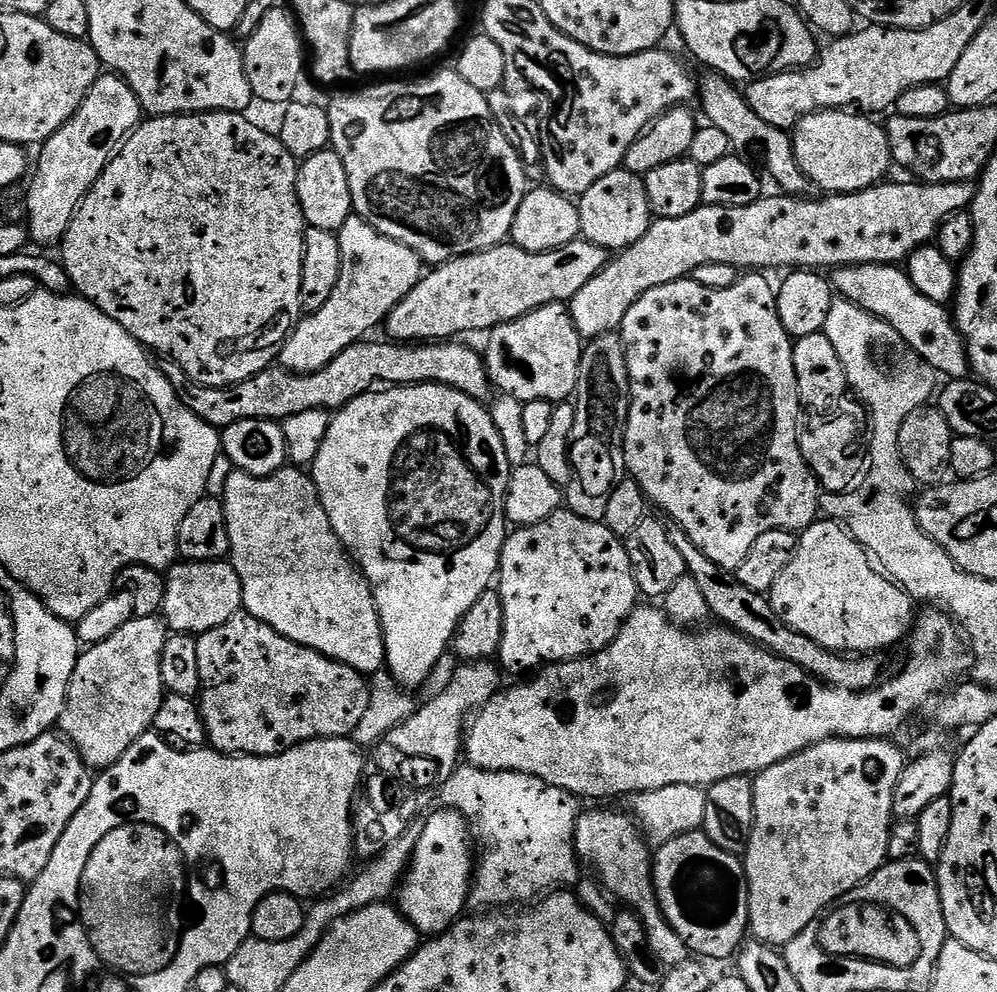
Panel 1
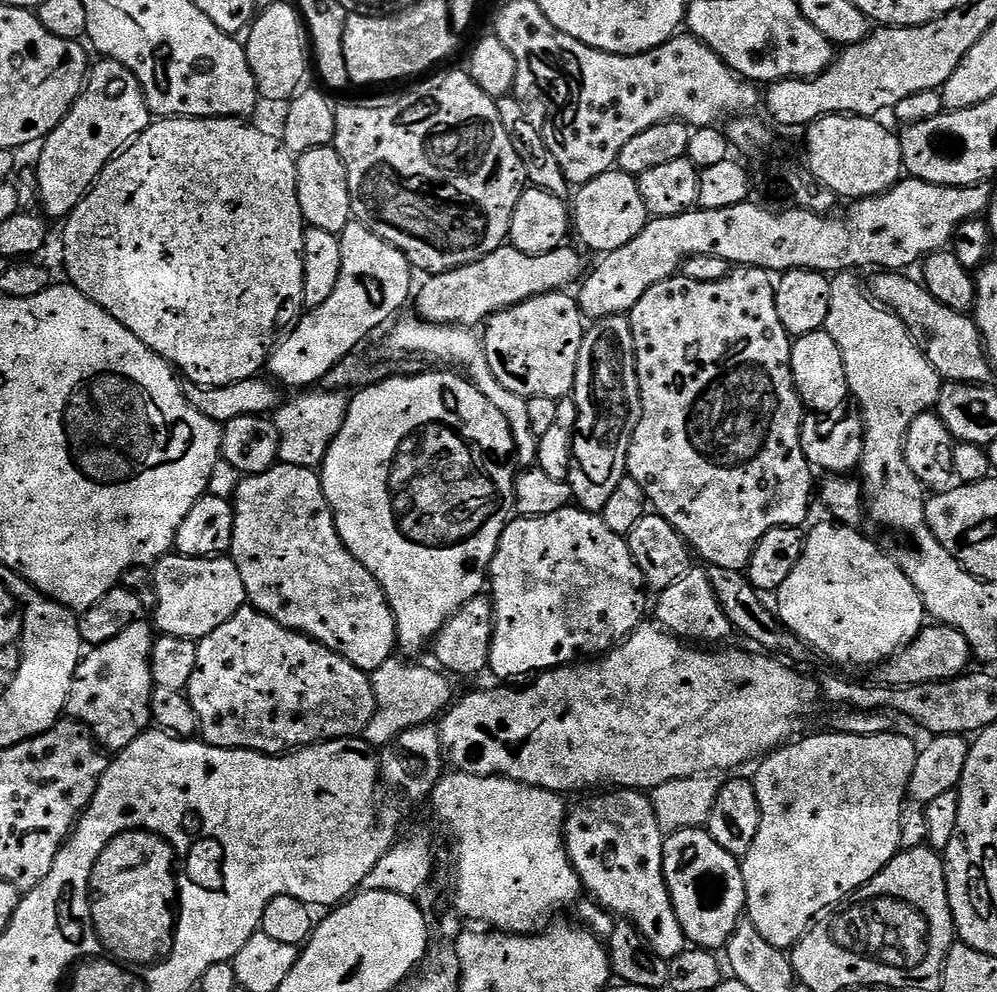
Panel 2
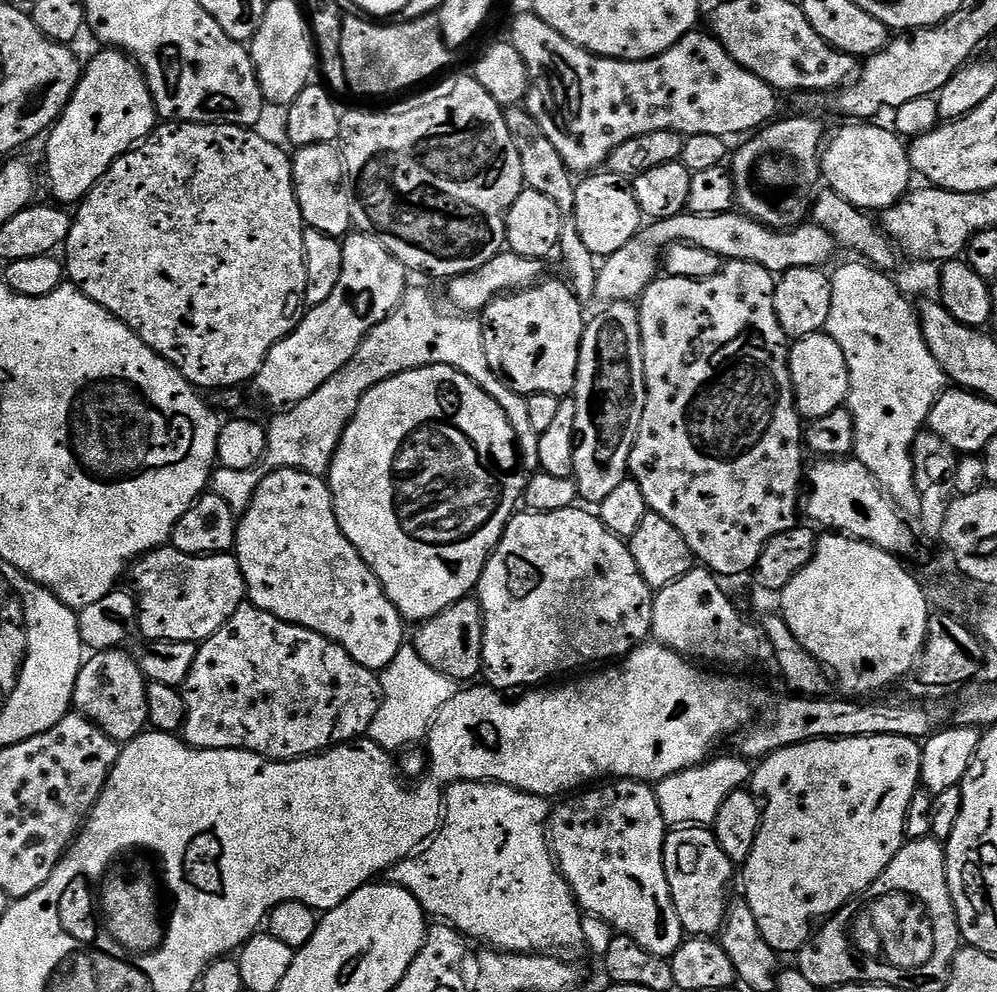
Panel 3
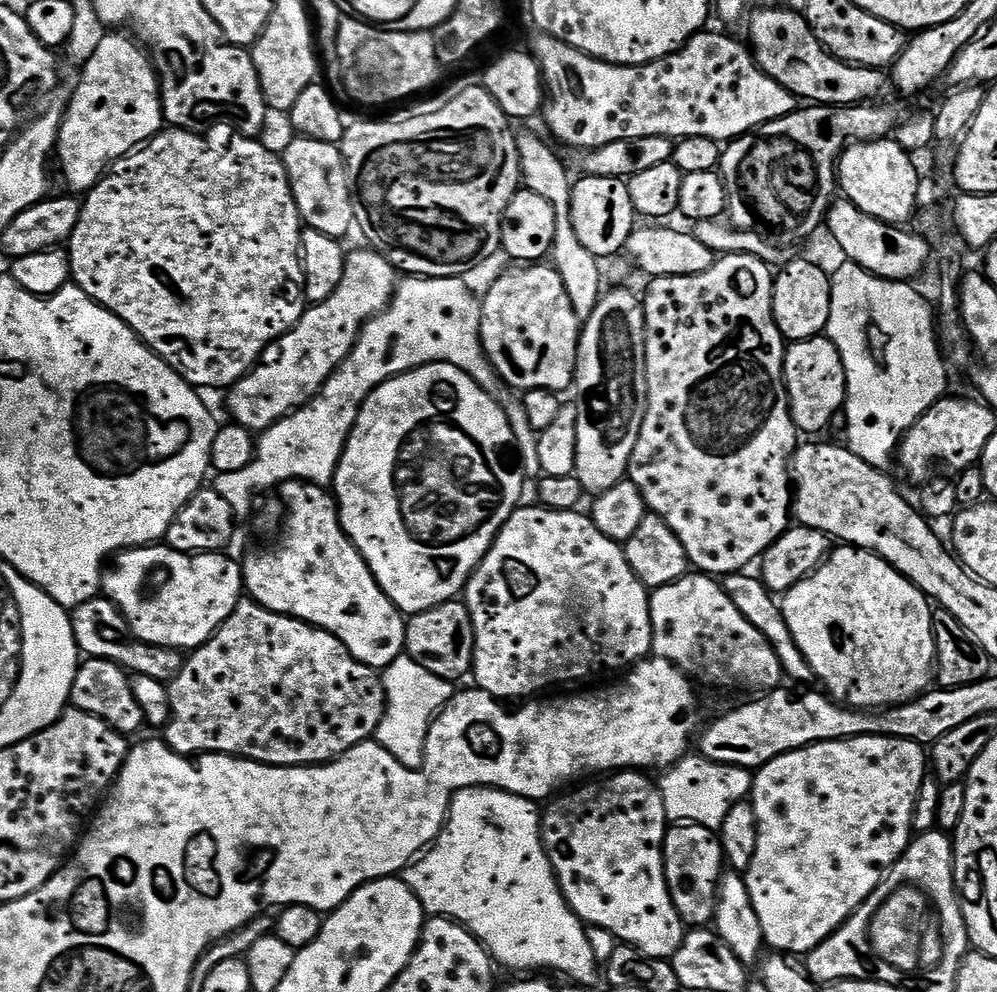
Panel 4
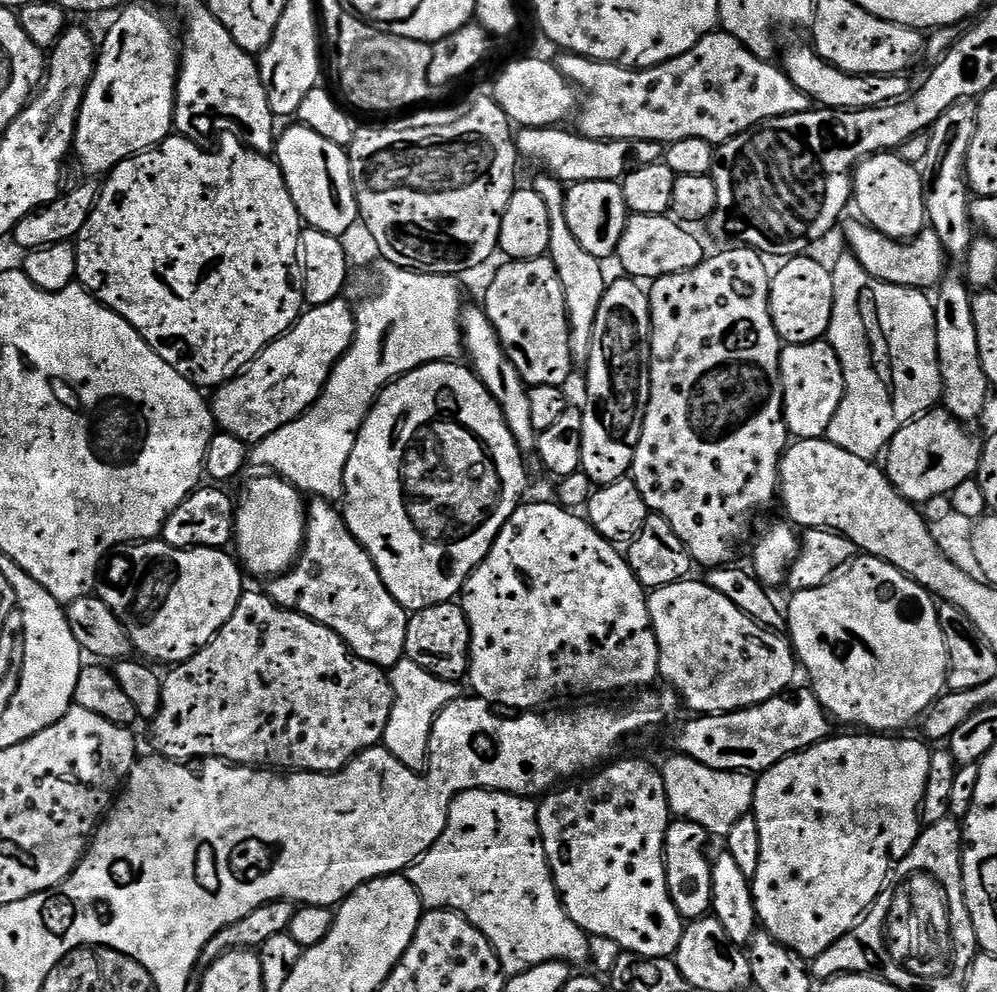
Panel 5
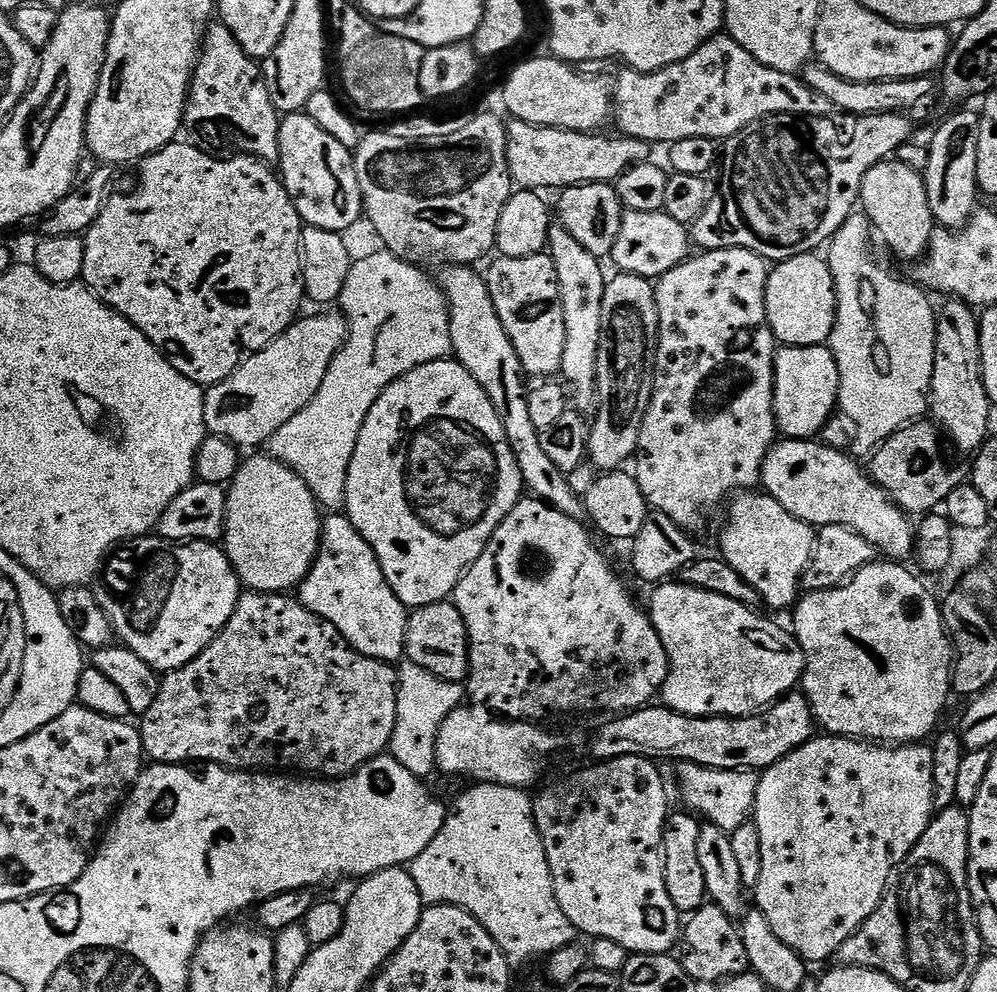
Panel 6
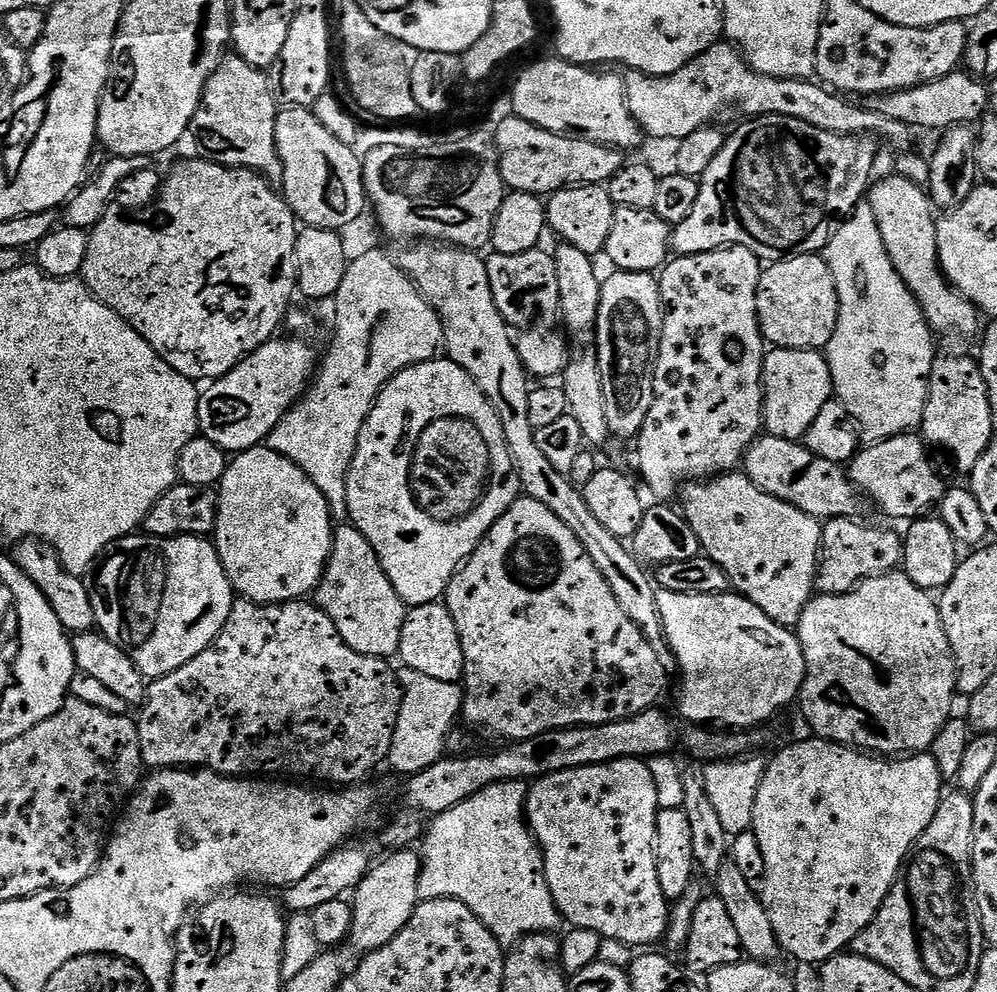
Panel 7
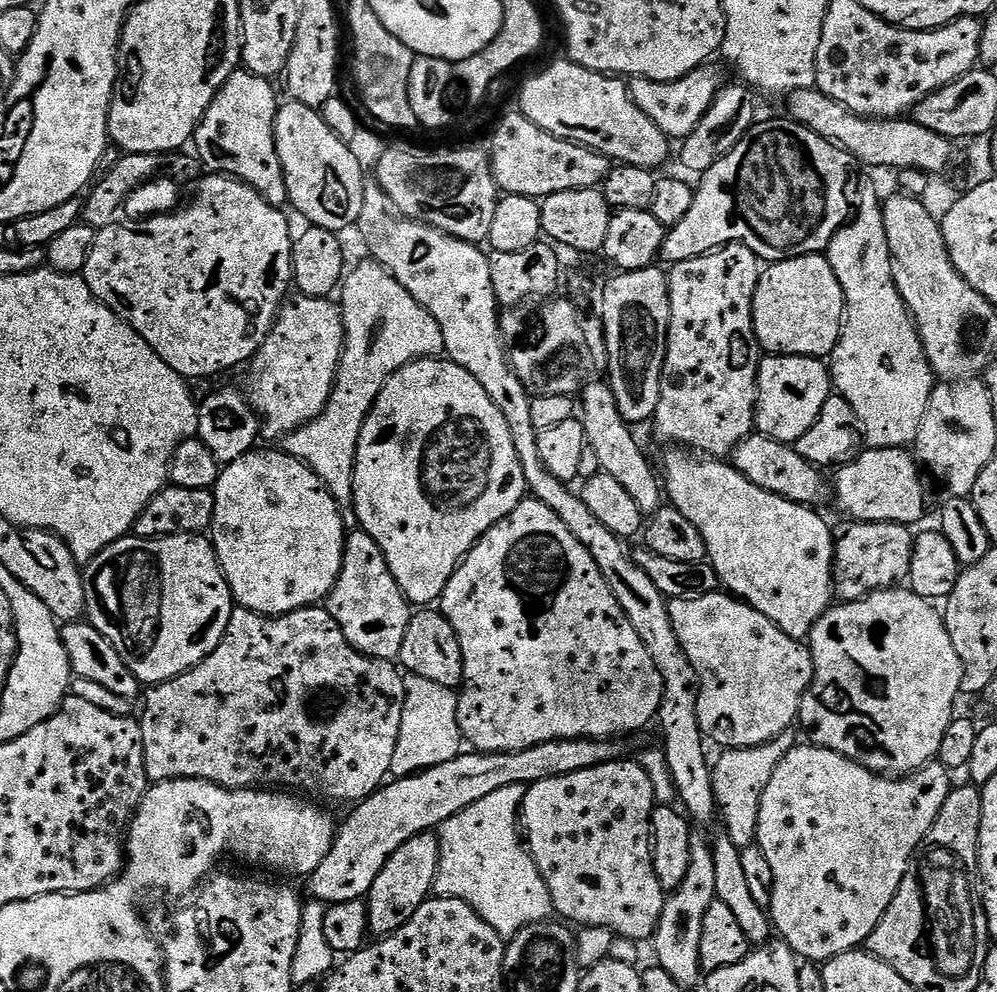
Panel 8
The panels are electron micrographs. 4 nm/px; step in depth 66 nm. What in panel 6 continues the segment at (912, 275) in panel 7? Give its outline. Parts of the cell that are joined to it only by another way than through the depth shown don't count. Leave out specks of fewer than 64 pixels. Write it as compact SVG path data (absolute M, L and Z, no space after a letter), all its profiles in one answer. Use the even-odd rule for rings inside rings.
M894 158L882 160L862 178L859 203L875 235L877 232L892 247L894 255L916 262L928 252L934 221L921 173L910 170L910 166L902 166Z

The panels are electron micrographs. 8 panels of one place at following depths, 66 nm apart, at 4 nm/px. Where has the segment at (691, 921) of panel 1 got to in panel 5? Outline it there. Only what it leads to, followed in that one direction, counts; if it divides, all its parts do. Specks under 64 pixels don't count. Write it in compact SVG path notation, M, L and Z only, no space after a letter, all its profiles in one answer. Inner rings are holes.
M673 819L664 839L664 869L668 893L685 921L697 920L712 910L712 862L707 852L710 837L708 831L689 820Z

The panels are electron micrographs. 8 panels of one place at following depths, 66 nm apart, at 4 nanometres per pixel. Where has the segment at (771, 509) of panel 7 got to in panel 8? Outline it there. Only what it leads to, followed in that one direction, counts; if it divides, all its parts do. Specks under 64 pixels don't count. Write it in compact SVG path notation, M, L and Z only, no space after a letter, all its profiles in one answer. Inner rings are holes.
M676 446L664 456L662 468L662 488L670 499L671 507L690 518L702 534L708 551L706 560L718 574L721 585L731 595L741 599L758 610L770 622L778 626L790 639L807 641L812 628L822 618L822 614L833 607L834 585L832 563L834 562L833 529L815 511L815 507L796 504L773 492L754 486L733 466L720 458L709 458L697 454L684 446Z

